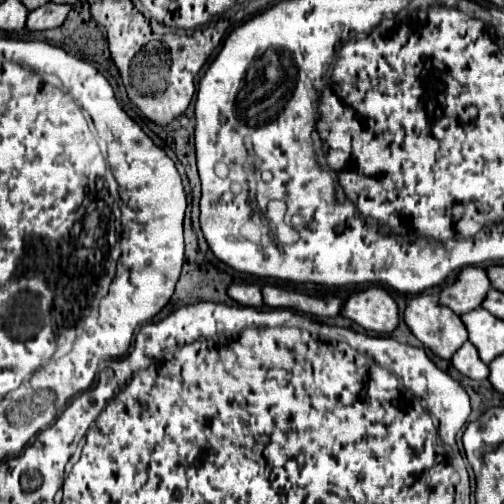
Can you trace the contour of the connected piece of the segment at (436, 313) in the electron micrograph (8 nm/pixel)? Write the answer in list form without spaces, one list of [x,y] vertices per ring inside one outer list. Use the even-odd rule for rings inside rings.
[[[418,294],[414,296],[408,306],[406,306],[406,312],[404,312],[404,320],[408,324],[408,328],[412,330],[412,334],[424,344],[428,346],[434,354],[438,354],[440,358],[444,360],[450,360],[452,354],[468,340],[468,330],[464,328],[464,322],[460,320],[460,316],[456,316],[450,308],[444,308],[440,302],[438,302],[438,296],[434,294]]]

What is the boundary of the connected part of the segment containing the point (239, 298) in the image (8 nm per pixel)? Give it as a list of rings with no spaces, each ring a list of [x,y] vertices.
[[[233,282],[232,286],[228,288],[228,294],[242,306],[252,306],[252,308],[262,308],[264,306],[261,286],[255,282]]]

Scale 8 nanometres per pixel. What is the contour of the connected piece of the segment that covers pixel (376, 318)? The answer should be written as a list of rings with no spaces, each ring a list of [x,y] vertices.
[[[371,285],[366,290],[354,292],[342,310],[342,316],[360,324],[370,332],[394,332],[400,322],[398,306],[387,290]]]

